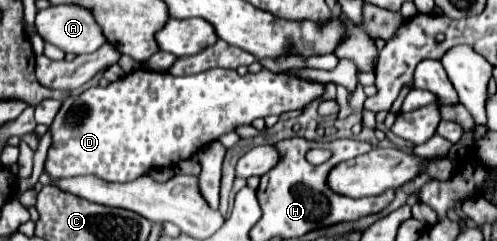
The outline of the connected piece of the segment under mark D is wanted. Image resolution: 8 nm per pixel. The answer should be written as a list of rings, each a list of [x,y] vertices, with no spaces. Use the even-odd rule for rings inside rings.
[[[214,68],[194,76],[172,76],[168,72],[154,70],[134,70],[124,78],[112,82],[110,86],[96,86],[84,90],[76,98],[62,102],[60,112],[54,118],[52,146],[46,158],[46,172],[54,178],[66,176],[86,176],[94,174],[108,182],[130,182],[140,178],[146,170],[176,166],[188,160],[204,144],[216,140],[218,136],[232,132],[240,124],[250,124],[256,118],[266,118],[270,114],[284,114],[290,110],[300,110],[312,100],[324,94],[322,82],[312,82],[298,78],[294,74],[274,74],[270,70],[260,70],[258,74],[238,76],[236,70]]]

